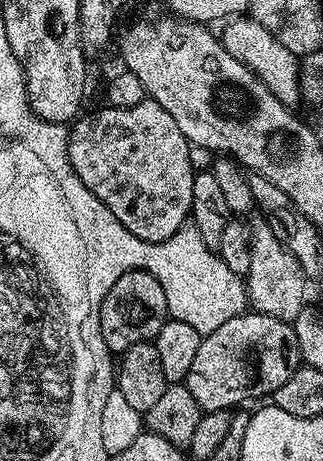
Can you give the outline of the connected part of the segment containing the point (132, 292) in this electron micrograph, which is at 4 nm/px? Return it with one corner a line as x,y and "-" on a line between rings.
145,270
121,274
121,278
113,282
113,290
97,305
97,311
101,318
101,338
105,338
105,346
112,354
122,354
133,346
154,341
169,319
165,290
161,290
161,282

